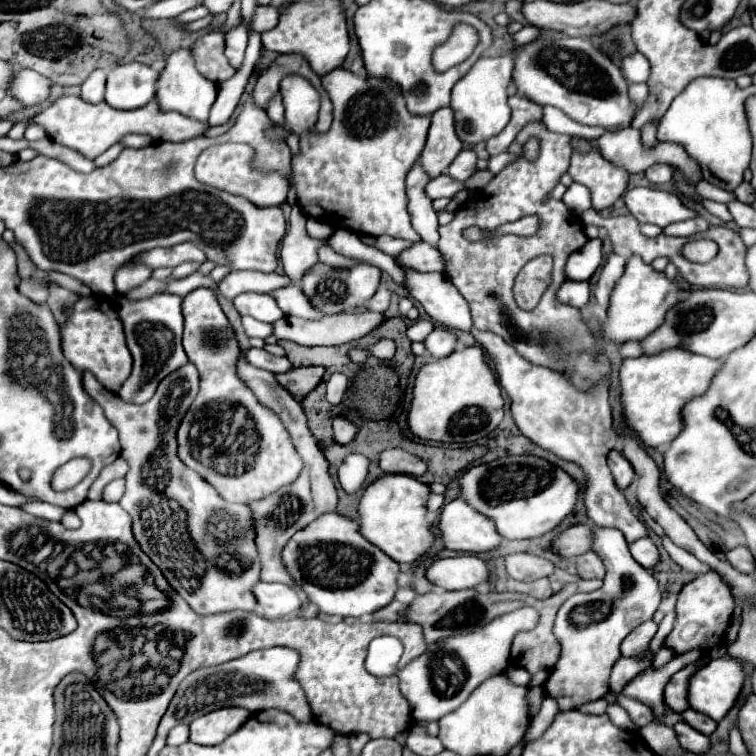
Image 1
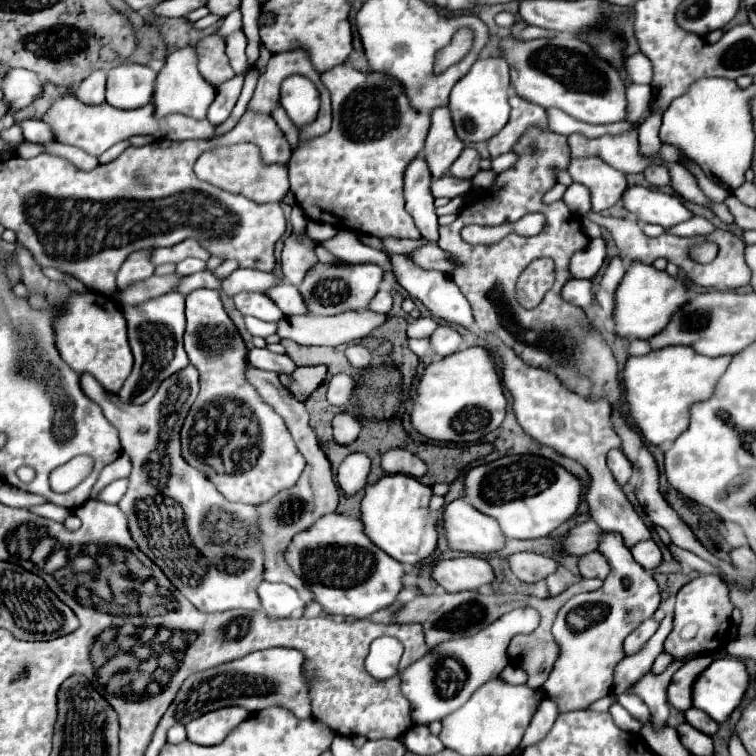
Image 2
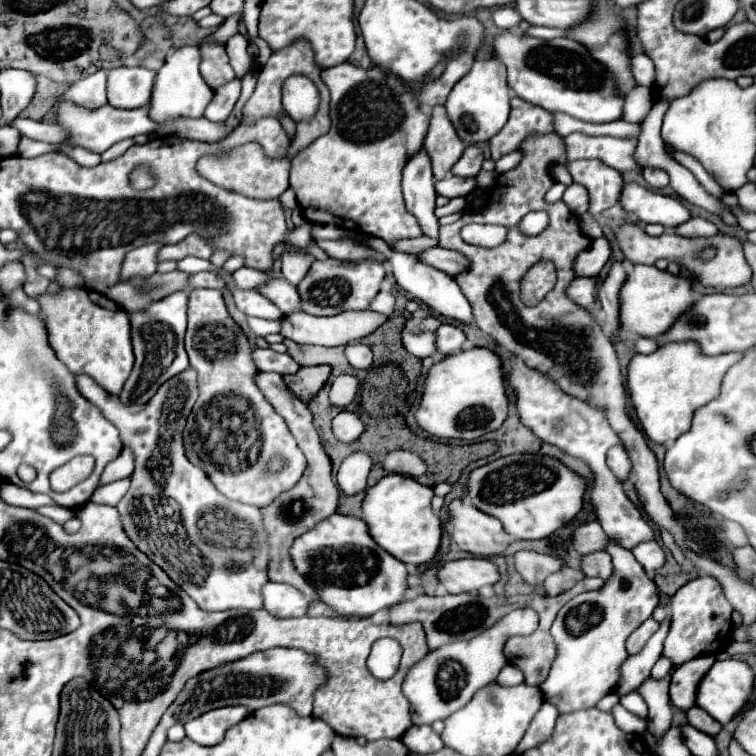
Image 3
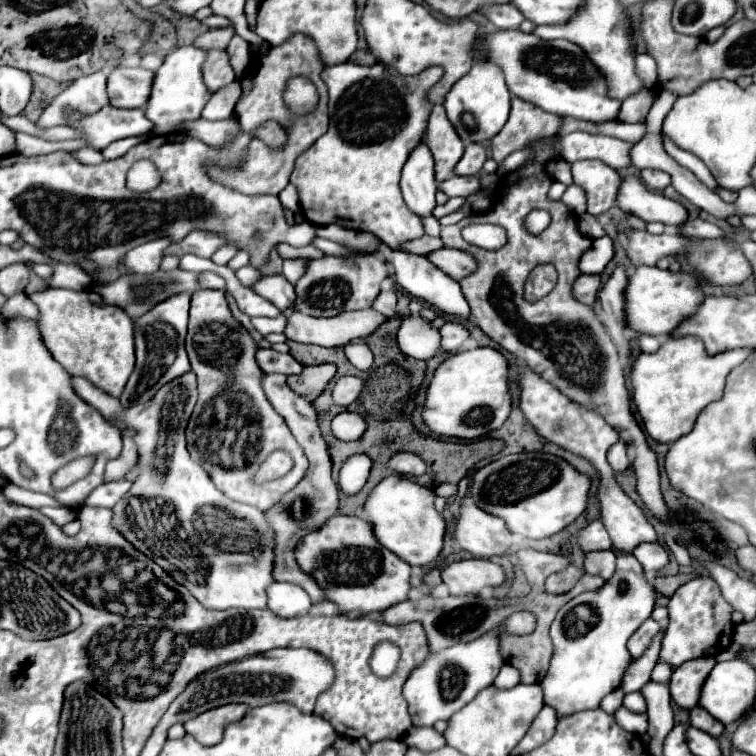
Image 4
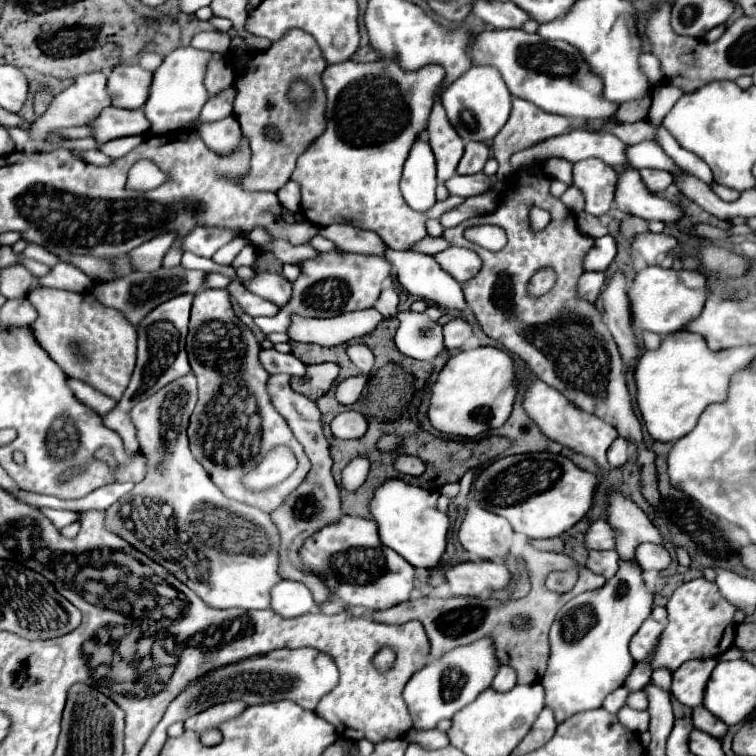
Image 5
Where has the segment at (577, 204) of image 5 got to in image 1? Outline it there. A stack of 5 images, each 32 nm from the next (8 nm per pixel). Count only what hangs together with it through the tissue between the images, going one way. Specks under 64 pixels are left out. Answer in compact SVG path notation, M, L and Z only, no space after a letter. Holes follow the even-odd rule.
M574 182L564 194L564 204L573 214L580 214L591 208L591 194L588 192L588 188L584 188L582 184Z

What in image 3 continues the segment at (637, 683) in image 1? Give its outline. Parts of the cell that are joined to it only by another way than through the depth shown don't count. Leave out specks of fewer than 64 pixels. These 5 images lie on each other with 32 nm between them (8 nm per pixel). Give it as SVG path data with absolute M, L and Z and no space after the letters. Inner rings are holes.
M670 676L664 680L648 678L640 688L638 694L648 704L648 732L656 738L664 736L672 724L672 704L668 696L668 684Z

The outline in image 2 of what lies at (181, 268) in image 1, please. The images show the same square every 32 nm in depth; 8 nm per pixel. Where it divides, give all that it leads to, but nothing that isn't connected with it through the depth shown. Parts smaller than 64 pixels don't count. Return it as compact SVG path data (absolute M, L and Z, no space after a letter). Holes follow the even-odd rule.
M186 258L182 262L176 264L176 274L182 274L182 276L188 276L188 274L194 274L194 272L200 272L206 268L206 262L204 260L198 260L198 258Z

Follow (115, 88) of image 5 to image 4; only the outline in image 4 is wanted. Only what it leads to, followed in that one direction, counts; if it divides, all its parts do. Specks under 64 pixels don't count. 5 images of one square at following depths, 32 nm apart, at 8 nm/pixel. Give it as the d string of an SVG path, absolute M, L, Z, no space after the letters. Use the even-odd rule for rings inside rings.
M116 66L108 76L110 104L116 108L142 108L148 102L154 72L140 66Z

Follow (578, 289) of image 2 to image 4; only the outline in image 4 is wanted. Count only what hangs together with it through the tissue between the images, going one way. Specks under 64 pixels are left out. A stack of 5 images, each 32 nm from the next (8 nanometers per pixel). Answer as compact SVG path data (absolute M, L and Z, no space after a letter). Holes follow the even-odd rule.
M582 274L580 280L576 280L574 284L574 298L584 304L594 304L600 288L602 288L600 274Z

